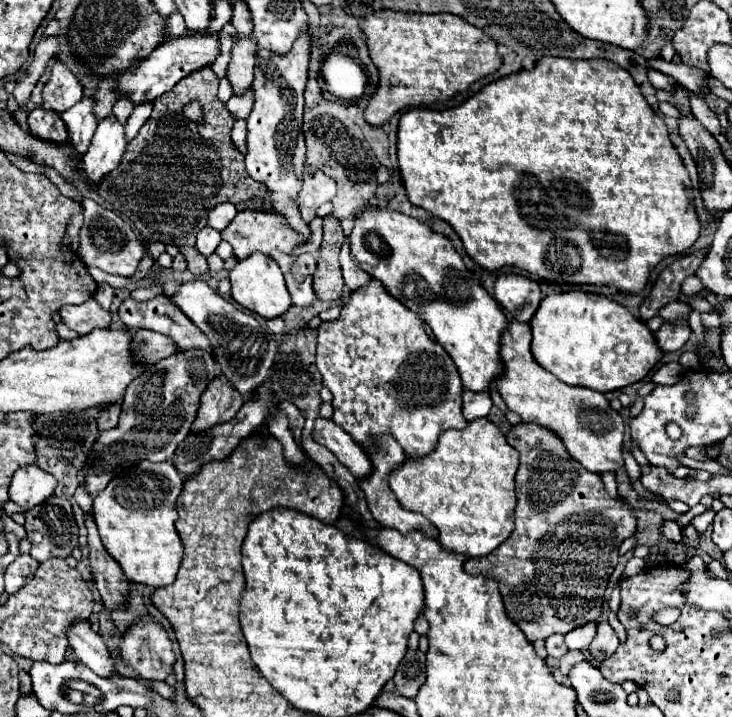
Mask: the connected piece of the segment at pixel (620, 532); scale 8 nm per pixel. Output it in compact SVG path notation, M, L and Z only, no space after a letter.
M520 423L506 439L520 453L520 467L516 473L516 527L490 555L466 561L464 571L468 575L492 577L500 585L508 617L522 629L526 639L534 643L538 639L548 639L554 633L566 635L568 631L592 621L598 623L608 579L618 565L618 549L622 541L636 531L636 515L628 503L614 501L606 493L600 475L586 471L578 461L574 461L562 441L546 427Z

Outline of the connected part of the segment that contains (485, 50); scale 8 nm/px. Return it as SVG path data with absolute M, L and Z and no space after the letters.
M378 11L362 21L362 31L366 33L370 57L380 71L378 89L364 111L372 127L382 127L398 111L448 101L502 65L496 41L450 13L404 15Z

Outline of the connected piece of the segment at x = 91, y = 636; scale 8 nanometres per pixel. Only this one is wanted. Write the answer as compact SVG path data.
M78 619L68 625L66 635L76 657L92 671L96 671L98 675L112 675L116 671L108 647L104 645L100 633L92 631L88 619Z

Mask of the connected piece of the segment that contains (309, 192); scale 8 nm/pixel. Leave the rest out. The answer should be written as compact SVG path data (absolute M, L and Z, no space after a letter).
M316 171L316 183L304 183L302 191L296 197L302 219L310 223L316 217L316 209L326 201L332 201L334 195L336 195L336 183L322 171Z

